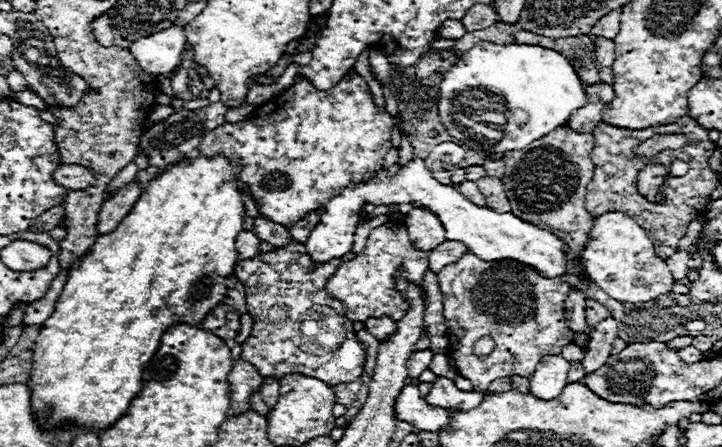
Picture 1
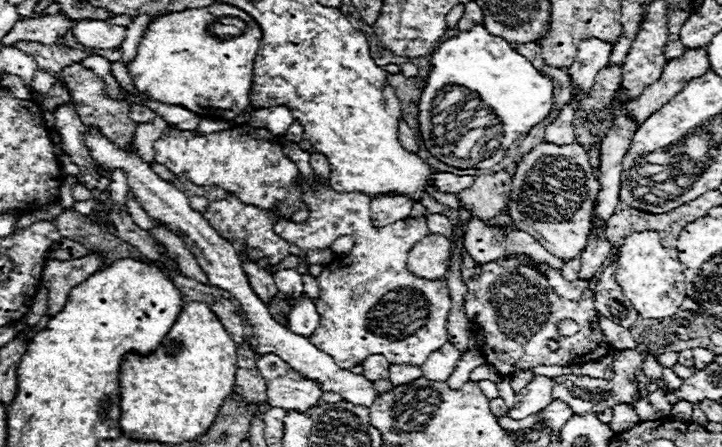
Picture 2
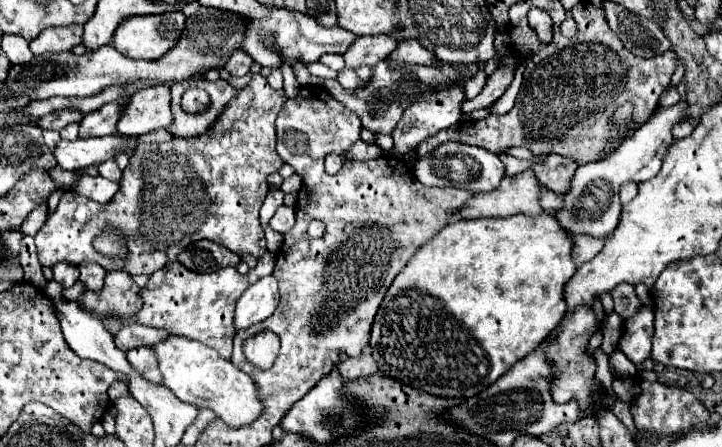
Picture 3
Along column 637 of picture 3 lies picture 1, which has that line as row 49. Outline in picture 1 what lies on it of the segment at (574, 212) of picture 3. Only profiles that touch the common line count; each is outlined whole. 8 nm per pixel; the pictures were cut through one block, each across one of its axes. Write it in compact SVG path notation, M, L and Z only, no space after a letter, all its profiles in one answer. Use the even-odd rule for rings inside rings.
M170 26L158 34L134 42L130 52L134 58L138 58L138 64L144 70L168 76L180 64L180 52L184 50L184 44L184 26Z

